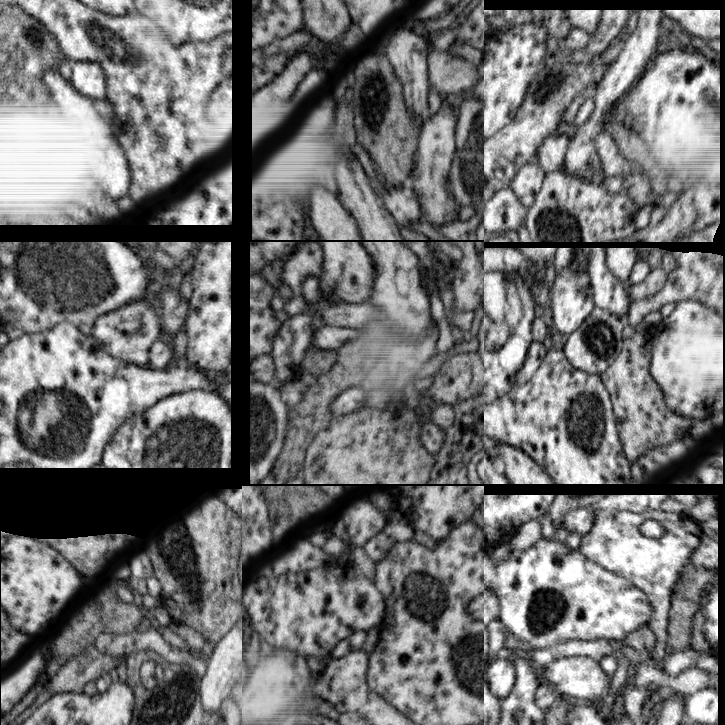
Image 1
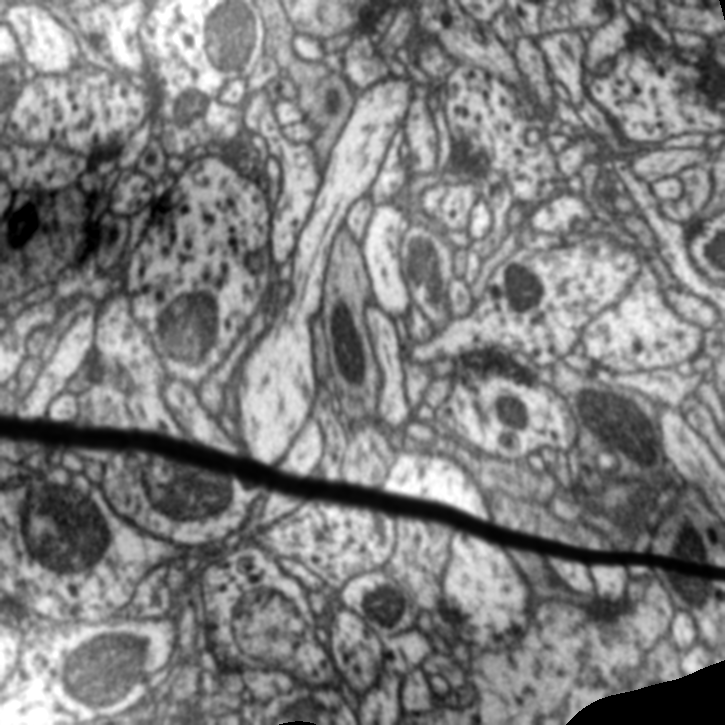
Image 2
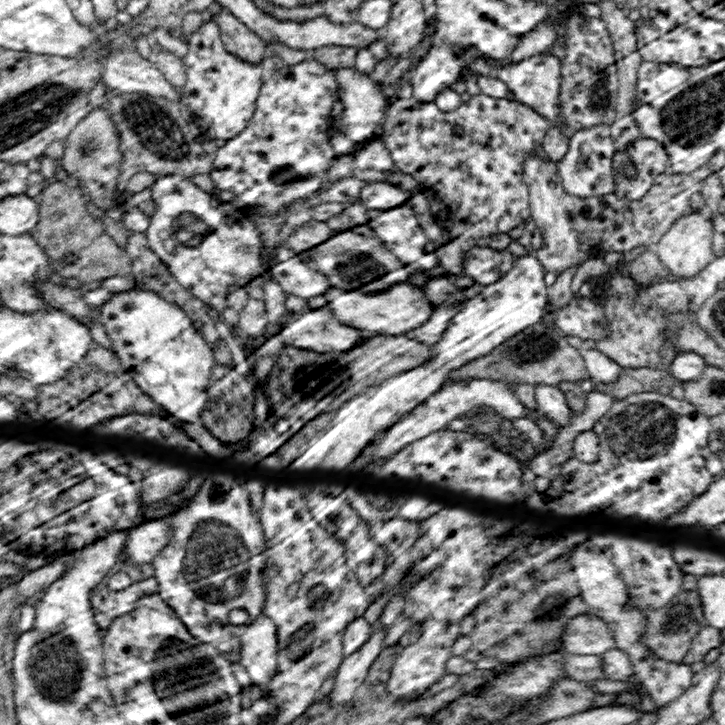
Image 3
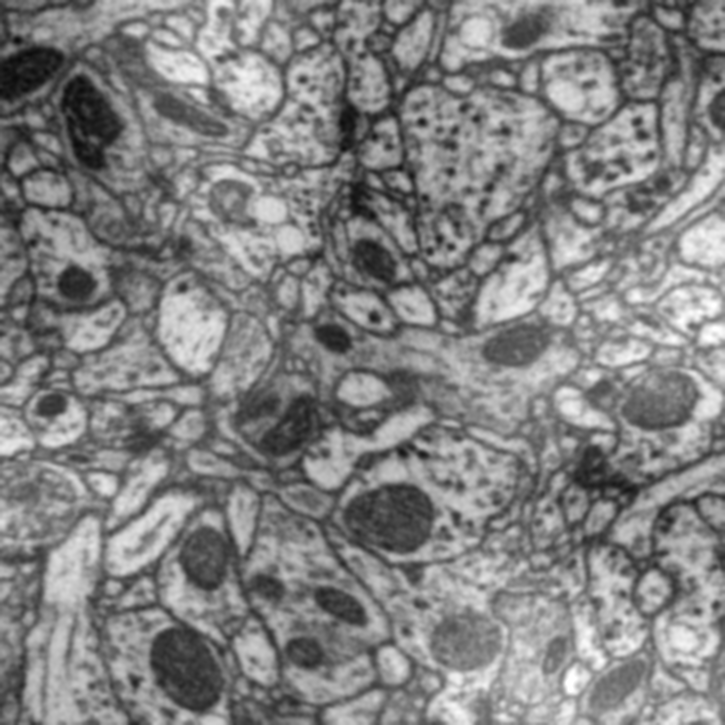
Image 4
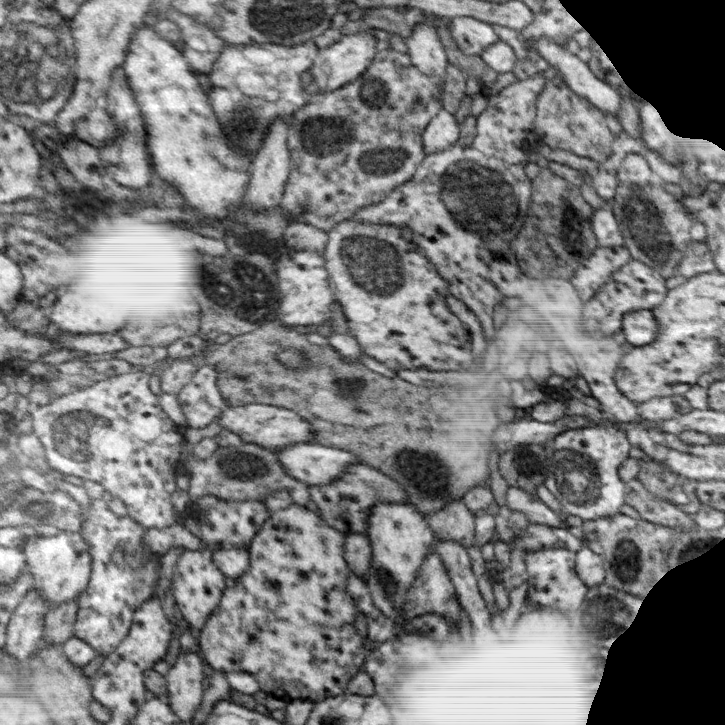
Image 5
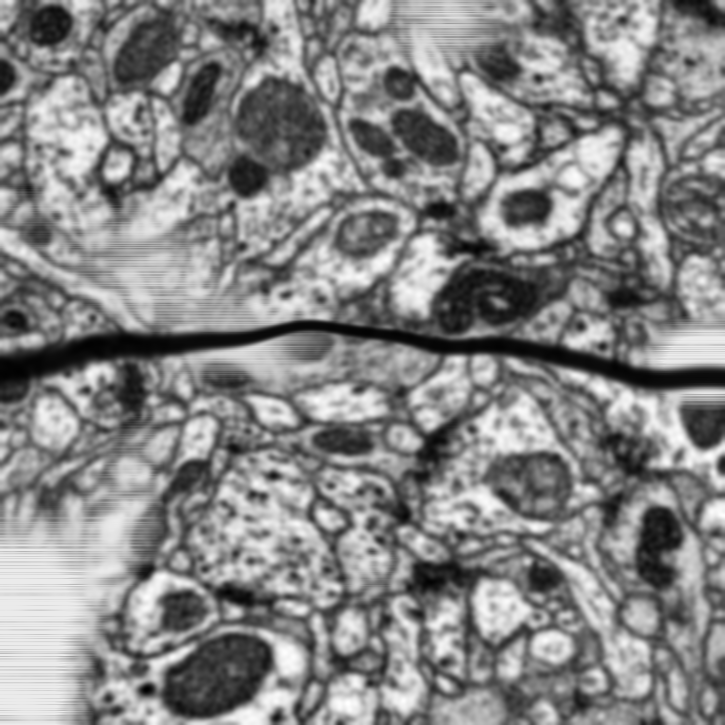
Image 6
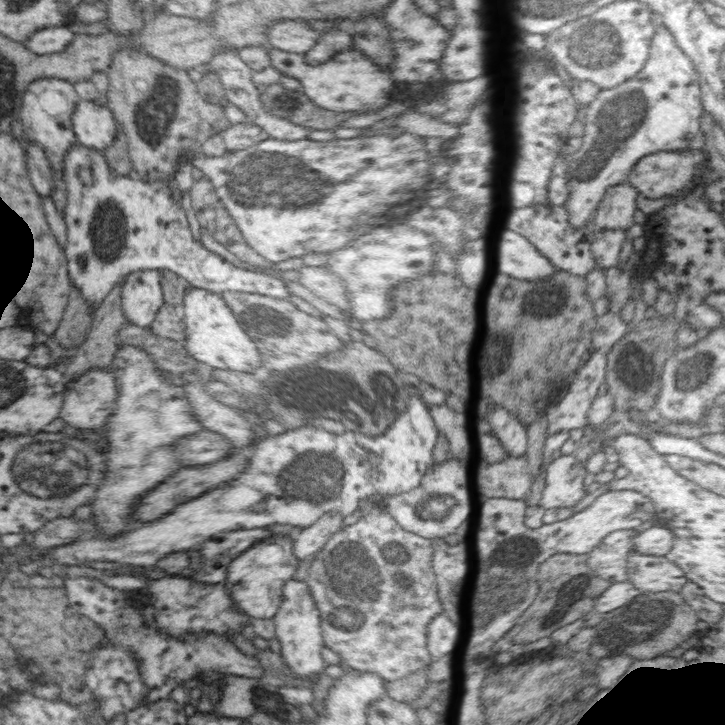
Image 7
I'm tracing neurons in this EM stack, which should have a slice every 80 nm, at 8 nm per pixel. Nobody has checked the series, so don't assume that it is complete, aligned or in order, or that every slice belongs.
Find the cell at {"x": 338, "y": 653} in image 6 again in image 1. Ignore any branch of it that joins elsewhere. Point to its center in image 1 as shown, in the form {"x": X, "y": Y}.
{"x": 703, "y": 17}

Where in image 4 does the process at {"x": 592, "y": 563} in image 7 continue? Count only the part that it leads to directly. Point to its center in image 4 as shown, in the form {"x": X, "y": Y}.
{"x": 584, "y": 621}

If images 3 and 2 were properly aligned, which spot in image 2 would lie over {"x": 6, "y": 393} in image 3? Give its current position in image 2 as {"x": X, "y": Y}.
{"x": 439, "y": 633}

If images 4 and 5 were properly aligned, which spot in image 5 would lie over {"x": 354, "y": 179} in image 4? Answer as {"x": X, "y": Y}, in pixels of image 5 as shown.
{"x": 183, "y": 531}

